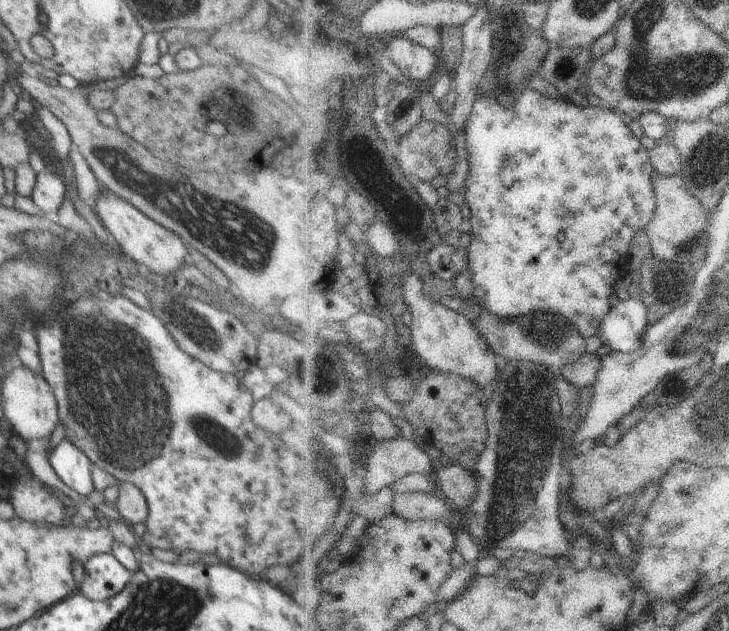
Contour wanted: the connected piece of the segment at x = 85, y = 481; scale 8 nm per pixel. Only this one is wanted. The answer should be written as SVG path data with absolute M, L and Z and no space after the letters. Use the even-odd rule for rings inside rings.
M64 438L49 454L49 463L60 480L85 498L94 492L91 460L78 446Z

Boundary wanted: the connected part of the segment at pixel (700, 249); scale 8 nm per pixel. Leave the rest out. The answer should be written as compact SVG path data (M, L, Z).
M683 172L674 174L674 176L661 175L655 181L655 191L658 208L648 228L648 234L650 234L656 258L690 263L695 266L708 260L710 248L707 237L712 224L712 215L706 210L703 200L690 192Z

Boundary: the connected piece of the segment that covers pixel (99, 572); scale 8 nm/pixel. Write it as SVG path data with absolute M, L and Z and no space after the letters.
M112 553L92 554L83 567L84 577L76 591L88 600L110 600L132 580L133 571L124 568Z

